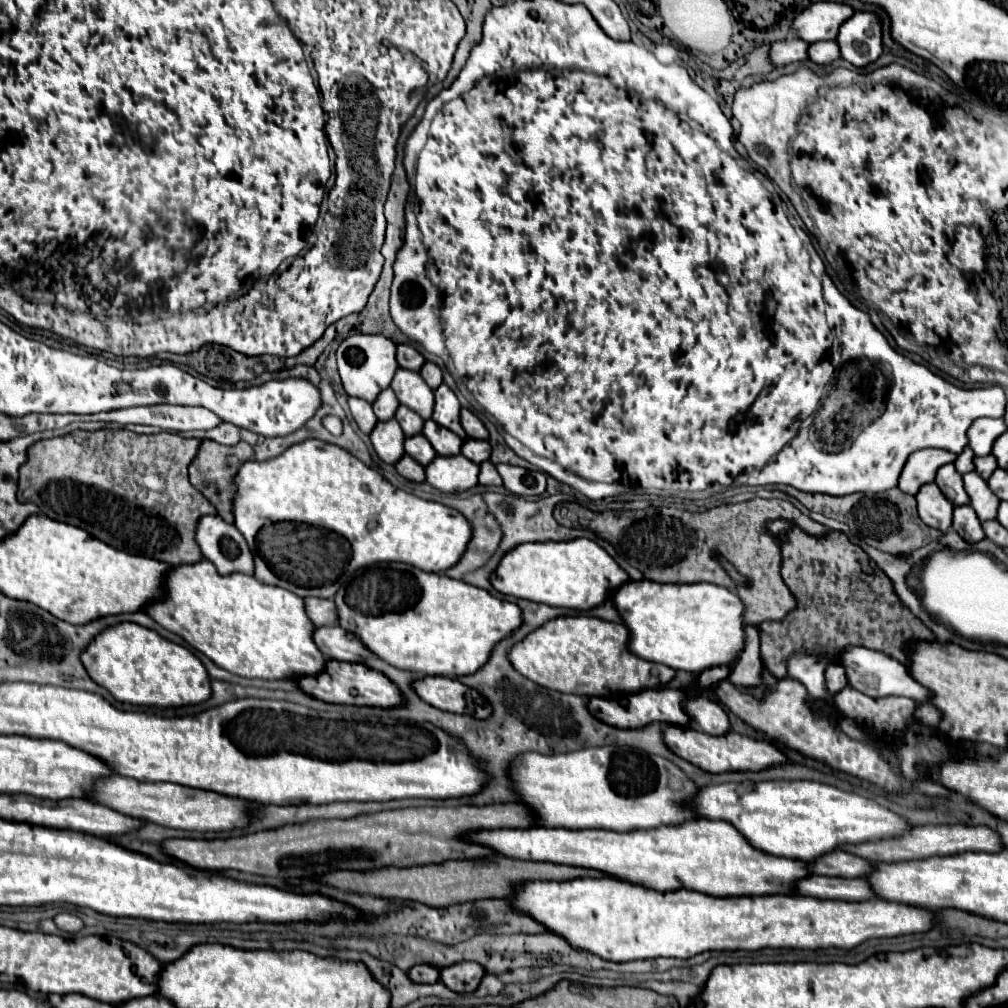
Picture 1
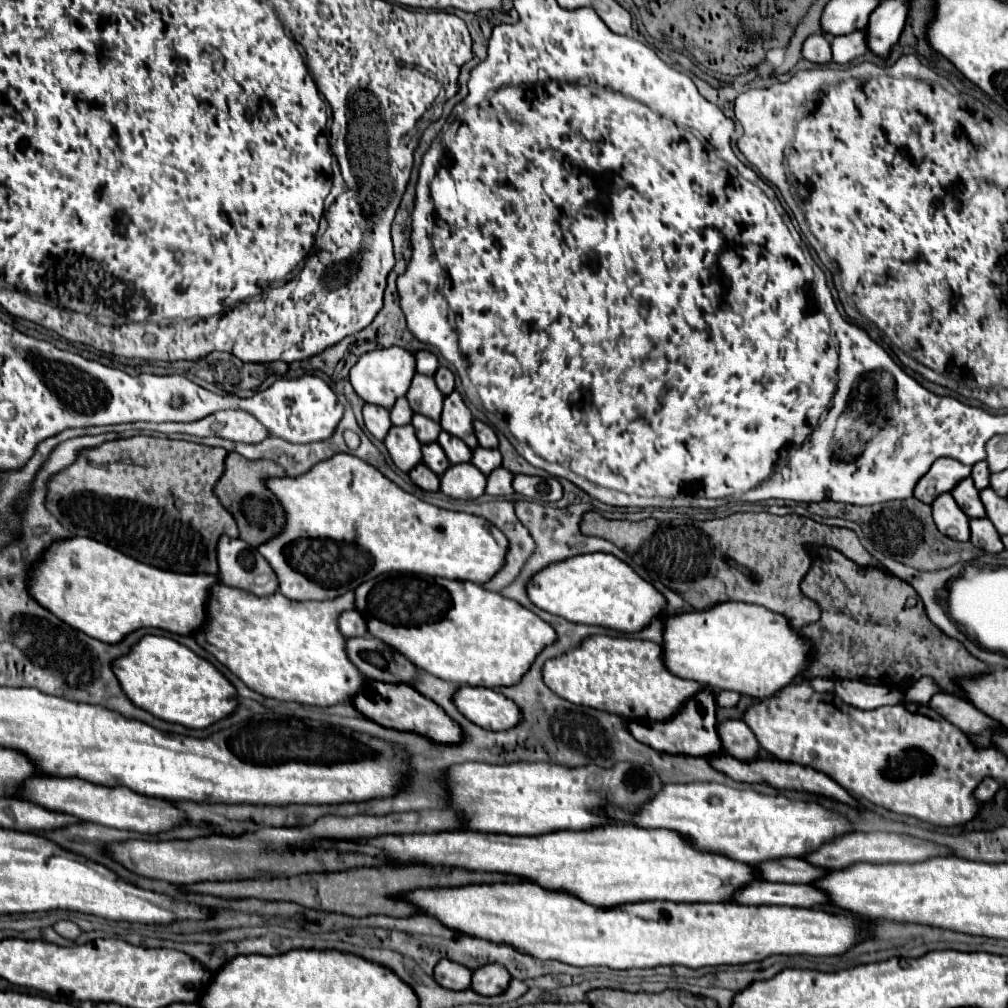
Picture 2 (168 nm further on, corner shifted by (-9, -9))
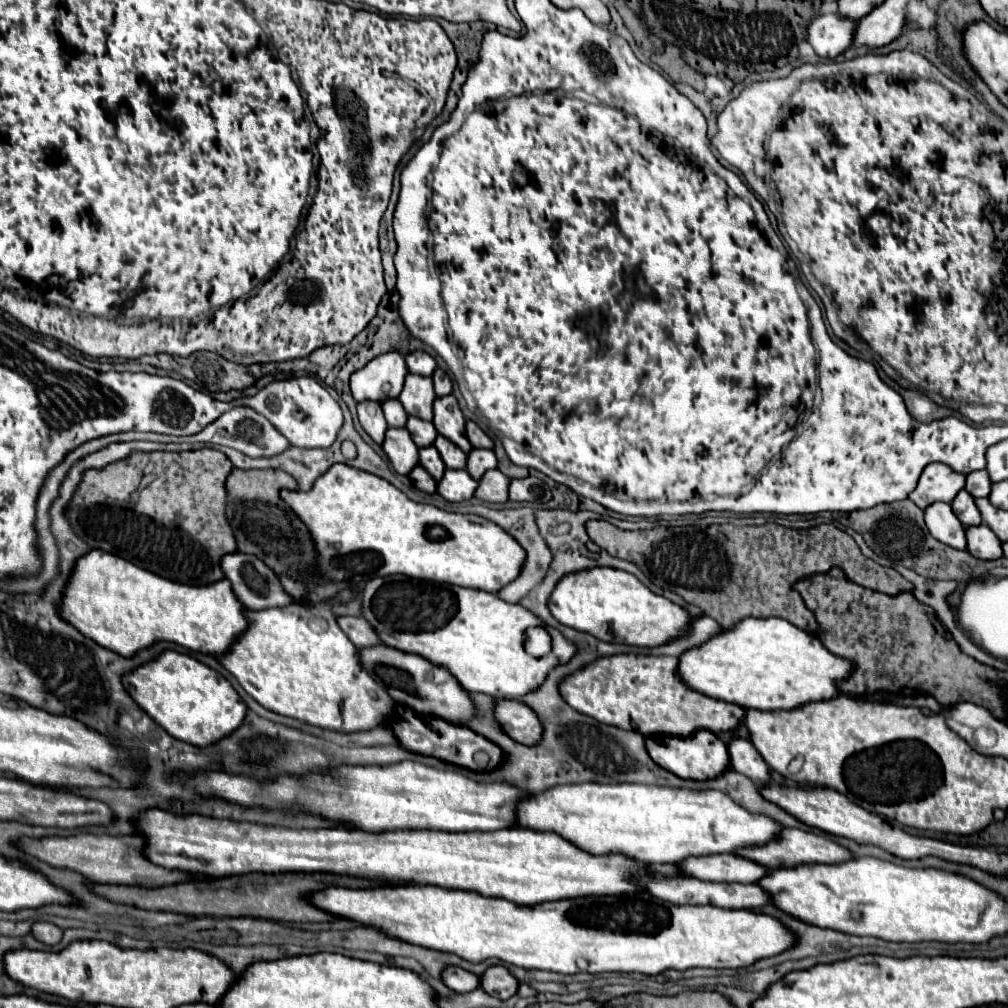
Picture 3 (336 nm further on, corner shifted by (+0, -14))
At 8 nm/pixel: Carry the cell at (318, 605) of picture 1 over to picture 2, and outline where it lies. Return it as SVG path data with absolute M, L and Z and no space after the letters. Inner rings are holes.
M344 611L342 615L340 615L340 619L338 619L338 627L340 627L340 631L342 631L342 635L344 637L364 637L366 633L368 633L368 629L366 629L366 621L364 621L364 617L358 613L358 611Z

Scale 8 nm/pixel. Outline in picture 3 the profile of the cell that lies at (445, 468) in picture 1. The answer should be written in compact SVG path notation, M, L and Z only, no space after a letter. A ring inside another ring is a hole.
M447 470L443 478L437 482L437 492L449 502L469 500L475 488L477 488L477 480L473 480L465 470Z

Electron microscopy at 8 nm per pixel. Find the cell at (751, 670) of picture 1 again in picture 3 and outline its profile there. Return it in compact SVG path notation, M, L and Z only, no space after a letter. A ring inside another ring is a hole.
M613 654L575 670L559 682L561 698L577 712L595 718L601 724L623 730L637 730L645 736L689 736L701 728L711 732L733 730L745 716L737 704L709 698L687 688L675 674L677 658L673 656L643 656L643 654Z

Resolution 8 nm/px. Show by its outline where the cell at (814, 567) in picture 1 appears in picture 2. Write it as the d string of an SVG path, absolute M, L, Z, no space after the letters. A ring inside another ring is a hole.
M814 547L812 555L816 561L812 561L812 567L804 575L800 589L804 595L808 595L820 605L822 617L800 631L810 637L816 651L812 665L804 671L804 677L858 679L866 683L886 683L900 689L910 687L910 683L918 681L920 677L930 677L942 691L960 695L962 689L956 681L990 671L988 665L984 665L980 659L968 655L968 649L958 639L948 637L940 627L936 627L928 619L918 593L902 579L888 575L882 569L860 567L836 549Z

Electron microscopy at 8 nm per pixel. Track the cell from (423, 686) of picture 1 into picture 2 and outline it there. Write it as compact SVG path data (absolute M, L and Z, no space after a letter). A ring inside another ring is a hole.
M462 687L454 695L454 703L462 715L488 731L506 731L522 721L520 707L494 689Z

